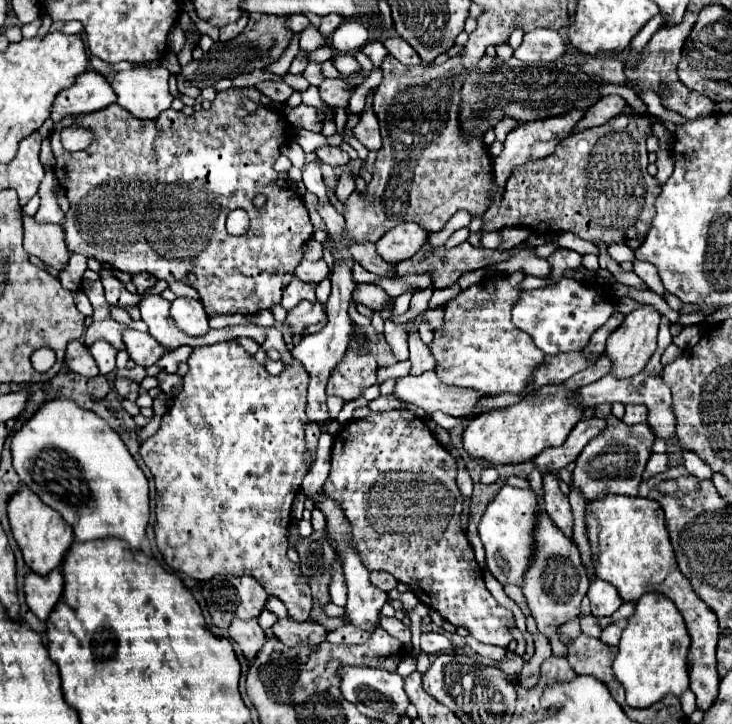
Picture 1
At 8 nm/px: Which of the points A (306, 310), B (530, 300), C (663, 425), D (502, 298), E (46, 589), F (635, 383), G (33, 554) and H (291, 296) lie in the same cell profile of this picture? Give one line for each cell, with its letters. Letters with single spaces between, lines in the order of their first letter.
A
B
C F
D
E
G
H

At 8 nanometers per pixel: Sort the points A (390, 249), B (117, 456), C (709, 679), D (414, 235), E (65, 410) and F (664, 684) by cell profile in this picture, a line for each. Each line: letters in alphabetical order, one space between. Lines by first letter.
A D
B E
C
F

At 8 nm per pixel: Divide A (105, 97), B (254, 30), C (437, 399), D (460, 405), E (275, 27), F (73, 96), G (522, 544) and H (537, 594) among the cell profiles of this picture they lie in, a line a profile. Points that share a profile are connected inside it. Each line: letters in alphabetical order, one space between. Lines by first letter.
A F
B E
C D
G
H

